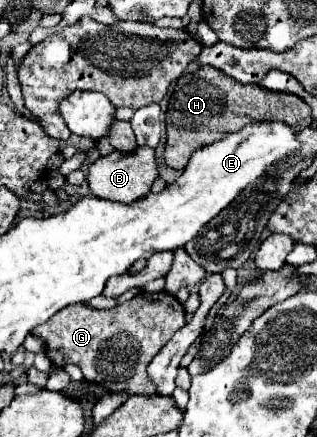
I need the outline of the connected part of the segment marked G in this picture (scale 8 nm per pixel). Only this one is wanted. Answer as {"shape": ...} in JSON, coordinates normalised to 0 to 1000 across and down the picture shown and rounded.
{"shape":[[[508,666],[508,670],[438,670],[432,680],[420,680],[413,689],[369,698],[356,707],[281,707],[256,693],[243,698],[218,698],[205,707],[192,707],[186,716],[174,716],[142,744],[123,744],[117,753],[104,753],[104,767],[123,767],[142,776],[148,785],[148,817],[161,822],[161,831],[199,840],[205,831],[237,831],[256,840],[262,863],[287,876],[338,876],[331,886],[350,899],[375,899],[375,895],[407,895],[413,904],[489,904],[489,881],[470,872],[457,844],[476,831],[476,822],[508,803],[508,794],[546,771],[546,762],[558,753],[571,753],[584,744],[584,707],[571,703],[571,693]]]}

